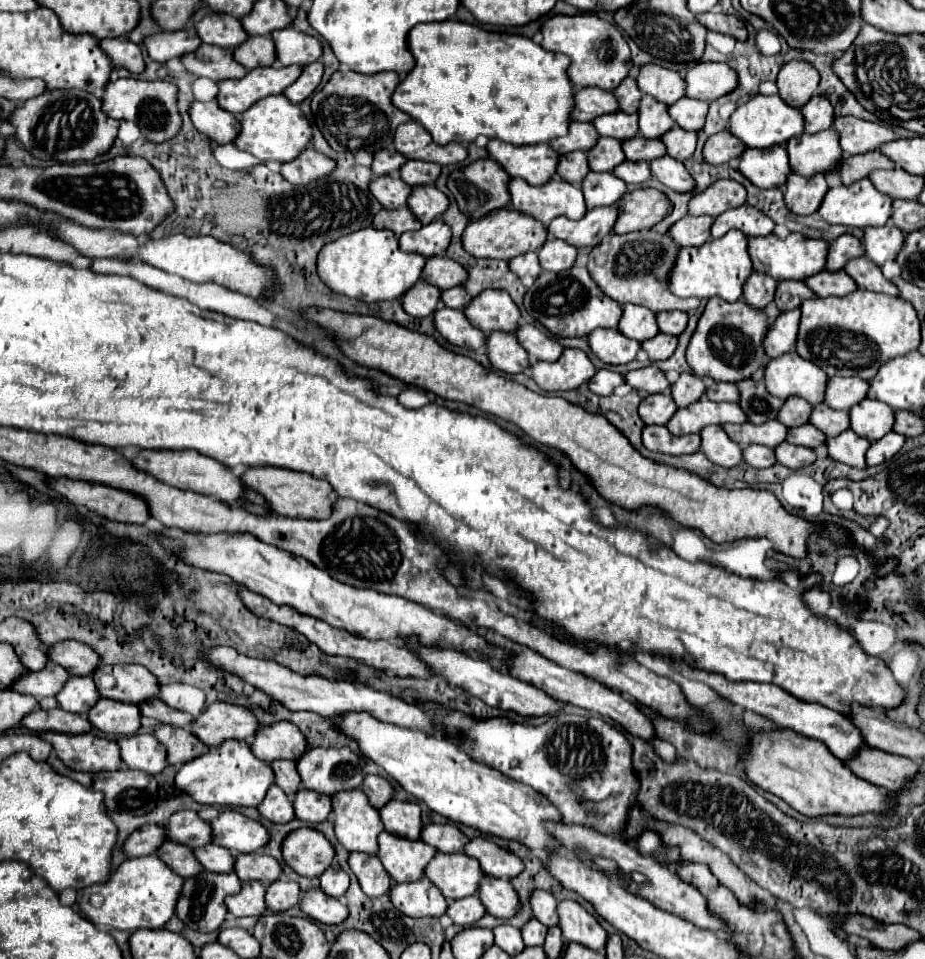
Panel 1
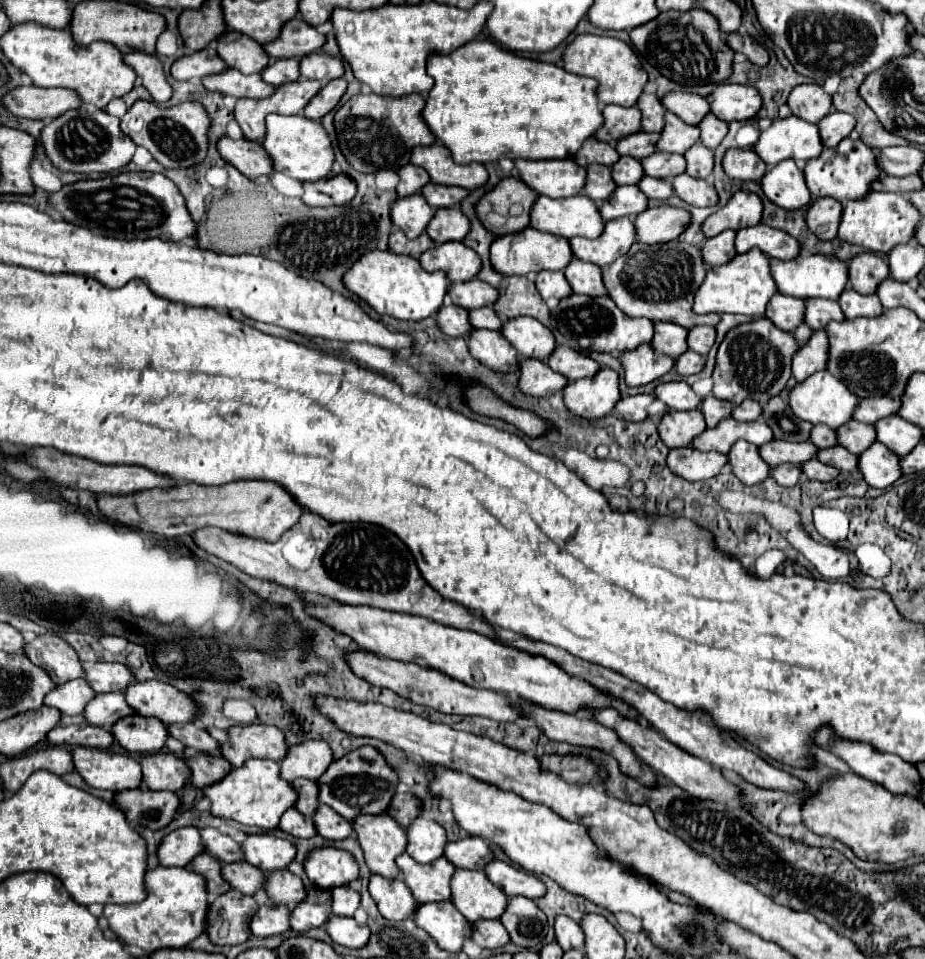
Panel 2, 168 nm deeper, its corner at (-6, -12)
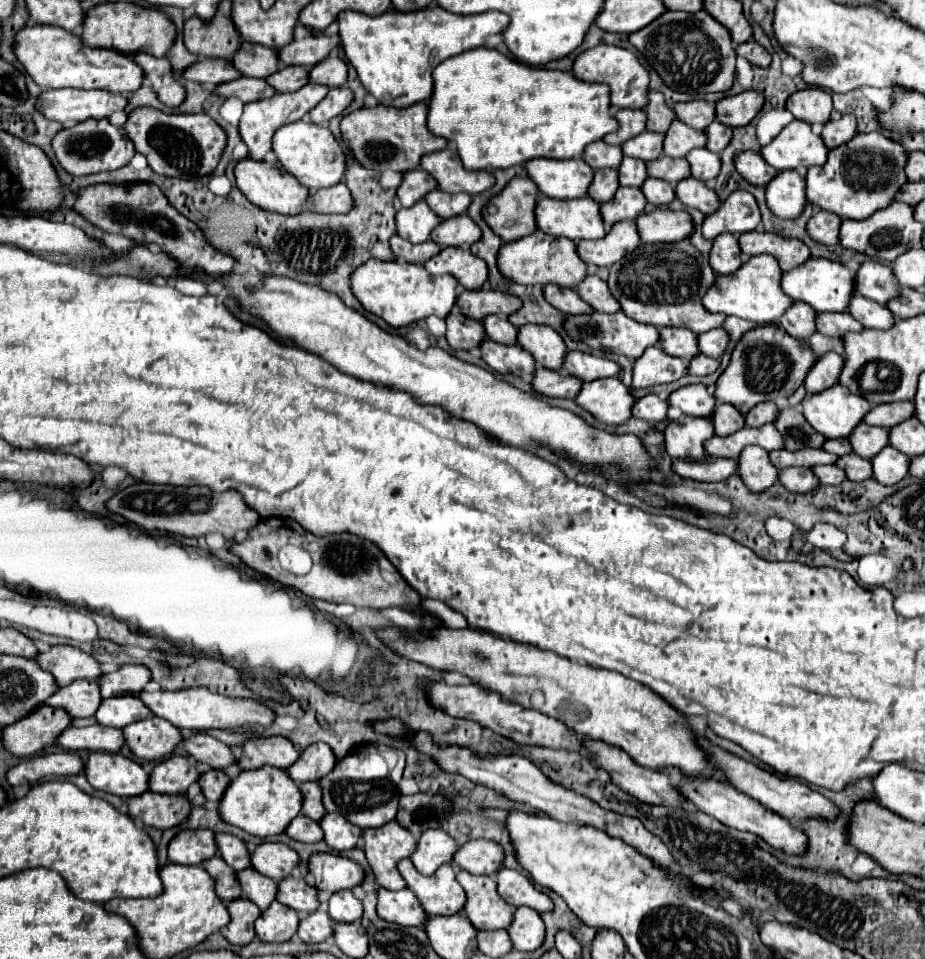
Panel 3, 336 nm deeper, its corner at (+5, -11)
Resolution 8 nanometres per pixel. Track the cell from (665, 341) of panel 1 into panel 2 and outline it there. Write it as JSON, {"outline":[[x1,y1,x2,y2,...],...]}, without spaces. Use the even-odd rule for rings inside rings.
{"outline":[[687,351,687,353,683,353,683,355,677,359,677,365,675,365,677,373,683,375,683,377,701,373,703,367,705,367,705,357,703,357,703,355,699,357,699,353,695,353,695,351]]}

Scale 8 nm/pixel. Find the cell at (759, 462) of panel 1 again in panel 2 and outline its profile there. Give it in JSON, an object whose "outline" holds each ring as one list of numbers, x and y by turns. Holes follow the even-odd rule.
{"outline":[[783,463,783,465,779,465,779,467,775,467,775,469,771,471,771,477,773,477,779,485,783,485,783,487,795,487,795,485,801,481,803,471,801,471,799,465]]}

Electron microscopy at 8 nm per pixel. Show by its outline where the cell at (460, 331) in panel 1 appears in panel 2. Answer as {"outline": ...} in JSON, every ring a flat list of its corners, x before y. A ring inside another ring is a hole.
{"outline":[[487,329,471,331,469,351,475,359,491,367,493,371,501,373,519,371,519,355,515,347,497,331,487,331]]}

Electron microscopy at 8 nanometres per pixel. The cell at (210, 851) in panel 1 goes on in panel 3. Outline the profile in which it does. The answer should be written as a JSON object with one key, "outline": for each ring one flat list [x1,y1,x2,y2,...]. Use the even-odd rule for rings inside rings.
{"outline":[[252,868,236,872,236,878,238,878,238,882,240,882,242,894,244,894,250,902,254,902,260,910,264,910,264,908,270,906,270,902,272,902,274,896,276,896,276,888,278,888,272,878,260,874,260,872,252,870]]}

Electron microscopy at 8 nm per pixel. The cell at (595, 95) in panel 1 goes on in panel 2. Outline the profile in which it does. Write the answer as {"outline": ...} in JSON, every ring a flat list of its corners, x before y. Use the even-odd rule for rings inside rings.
{"outline":[[607,105,603,109,603,117,605,117,605,123,595,135,599,141,613,145,623,137,641,131,641,111,637,107]]}

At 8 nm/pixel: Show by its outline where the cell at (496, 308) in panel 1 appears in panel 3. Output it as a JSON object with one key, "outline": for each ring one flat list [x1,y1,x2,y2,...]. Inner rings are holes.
{"outline":[[520,326,518,344,534,356,538,366,560,370,566,354,566,344,556,330,548,326]]}

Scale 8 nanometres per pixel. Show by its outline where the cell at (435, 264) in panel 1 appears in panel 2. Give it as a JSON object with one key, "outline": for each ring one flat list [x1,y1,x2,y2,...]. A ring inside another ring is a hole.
{"outline":[[473,279,471,283,453,283,449,297,457,307,471,311,493,305,499,299,499,291,481,279]]}

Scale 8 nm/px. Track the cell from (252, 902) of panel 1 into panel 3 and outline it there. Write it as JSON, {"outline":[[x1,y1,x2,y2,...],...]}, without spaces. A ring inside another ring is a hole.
{"outline":[[272,902,272,906,268,906,268,910,262,910,260,918,256,918,254,922,256,936,264,942,290,940,296,934,296,928,298,928,296,910,280,902]]}

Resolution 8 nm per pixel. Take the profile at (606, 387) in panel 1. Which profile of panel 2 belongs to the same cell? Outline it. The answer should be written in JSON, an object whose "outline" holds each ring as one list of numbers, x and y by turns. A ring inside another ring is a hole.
{"outline":[[635,395,635,397,623,397,617,407,615,413,619,413,621,417,625,417,627,421,643,421,647,419,647,407,655,401,655,395]]}

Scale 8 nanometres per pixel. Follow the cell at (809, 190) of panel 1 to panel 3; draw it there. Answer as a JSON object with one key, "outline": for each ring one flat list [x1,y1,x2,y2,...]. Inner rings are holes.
{"outline":[[820,210,808,220,808,236,820,244,836,244,838,242,838,228,840,228,840,216,828,214,826,210]]}

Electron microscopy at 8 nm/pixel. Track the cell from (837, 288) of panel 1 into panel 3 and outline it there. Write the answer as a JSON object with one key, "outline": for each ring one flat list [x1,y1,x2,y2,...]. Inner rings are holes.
{"outline":[[860,294,852,296,852,302,848,304,848,312,852,314,852,318,856,318,866,328,886,330,894,324,894,314,886,306,874,300,868,300]]}

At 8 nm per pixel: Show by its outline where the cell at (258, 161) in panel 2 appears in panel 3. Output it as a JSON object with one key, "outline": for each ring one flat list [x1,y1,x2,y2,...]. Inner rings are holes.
{"outline":[[242,158,238,160,234,168,236,176,236,186,238,190,256,206,270,210,270,212,282,212,282,214,298,214,300,210,306,208,306,198,308,198,308,188,300,186,296,178,292,178,288,172,284,172,278,162,274,164,272,158,266,158,264,162,252,160,252,158]]}

